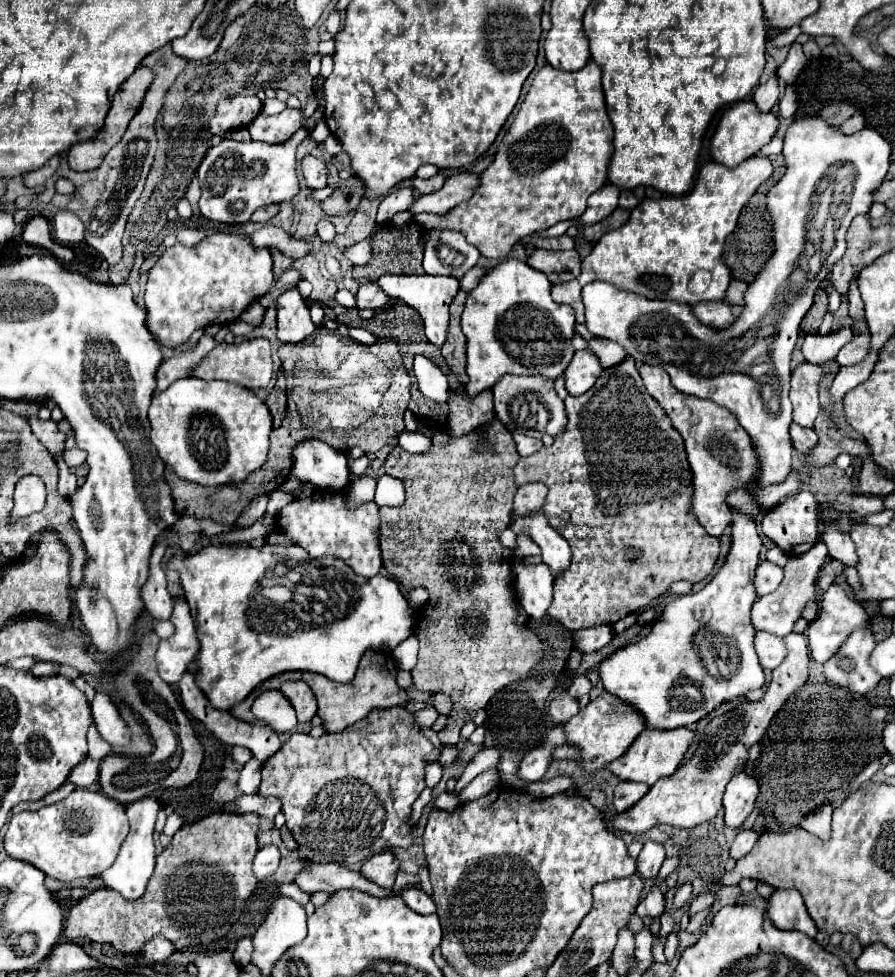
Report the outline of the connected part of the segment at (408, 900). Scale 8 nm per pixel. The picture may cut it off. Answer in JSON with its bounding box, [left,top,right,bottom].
[401,887,435,915]

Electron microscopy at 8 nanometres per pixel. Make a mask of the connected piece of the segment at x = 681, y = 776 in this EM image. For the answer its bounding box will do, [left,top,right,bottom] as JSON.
[565,633,811,835]

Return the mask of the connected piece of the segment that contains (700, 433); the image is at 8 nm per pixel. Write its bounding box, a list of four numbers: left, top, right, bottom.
[639,365,759,537]

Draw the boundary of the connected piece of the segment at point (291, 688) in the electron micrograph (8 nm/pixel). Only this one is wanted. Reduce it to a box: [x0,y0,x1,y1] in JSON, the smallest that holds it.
[281,681,317,723]

